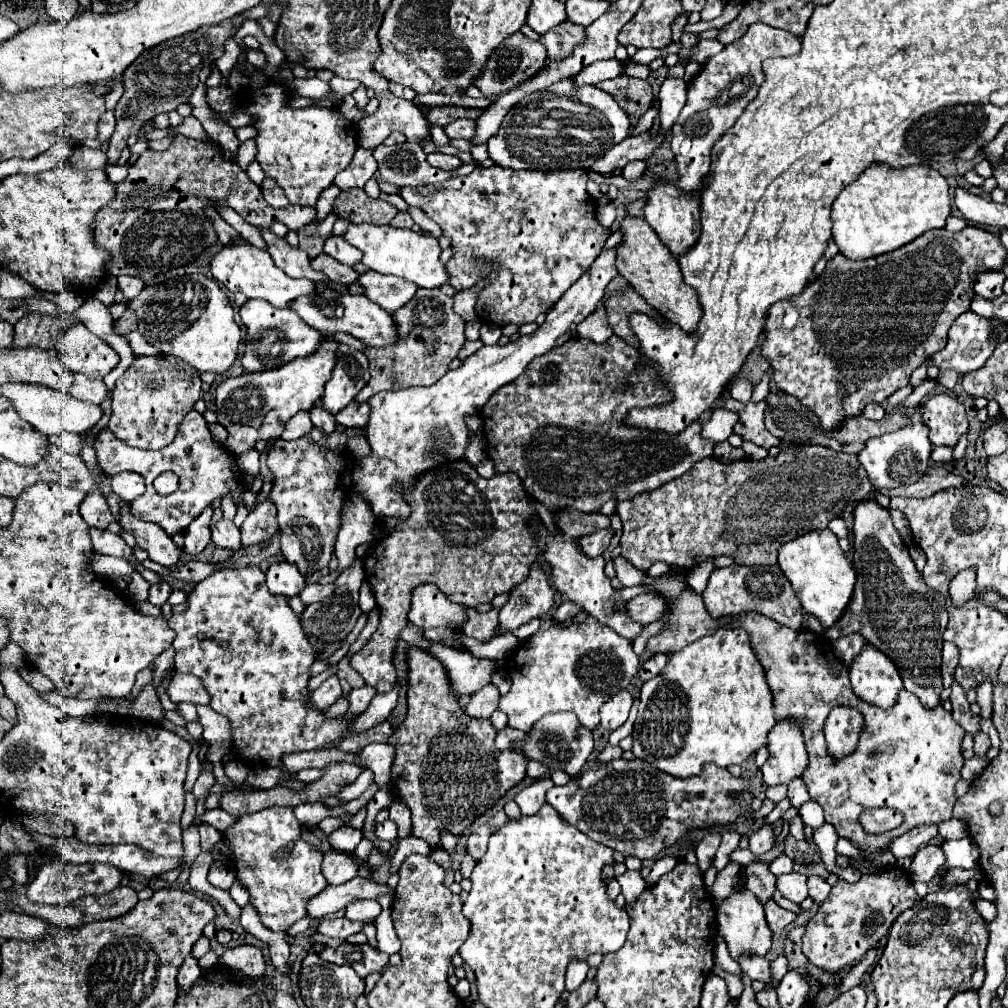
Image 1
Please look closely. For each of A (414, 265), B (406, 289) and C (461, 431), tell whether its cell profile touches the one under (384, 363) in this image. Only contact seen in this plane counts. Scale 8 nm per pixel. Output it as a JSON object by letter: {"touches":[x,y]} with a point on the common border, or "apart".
{"A":{"touches":[428,288]},"B":{"touches":[406,302]},"C":{"touches":[406,387]}}

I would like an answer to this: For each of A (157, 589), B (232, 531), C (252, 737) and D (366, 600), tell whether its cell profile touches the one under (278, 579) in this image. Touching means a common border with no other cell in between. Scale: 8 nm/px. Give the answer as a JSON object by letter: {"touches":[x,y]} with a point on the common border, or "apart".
{"A":"apart","B":"apart","C":{"touches":[270,590]},"D":"apart"}

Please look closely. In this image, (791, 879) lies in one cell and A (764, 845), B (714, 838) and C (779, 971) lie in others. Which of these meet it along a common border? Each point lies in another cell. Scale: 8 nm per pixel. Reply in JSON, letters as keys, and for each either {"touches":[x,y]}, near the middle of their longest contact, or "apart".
{"A":"apart","B":"apart","C":"apart"}

